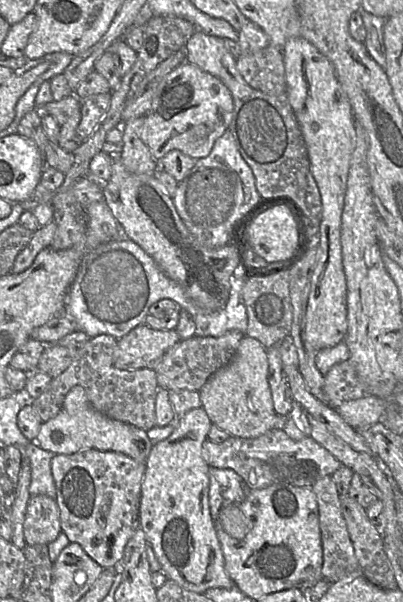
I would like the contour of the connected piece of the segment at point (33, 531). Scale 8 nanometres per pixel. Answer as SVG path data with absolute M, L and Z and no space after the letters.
M30 496L23 523L26 545L48 545L61 533L60 510L54 497Z

